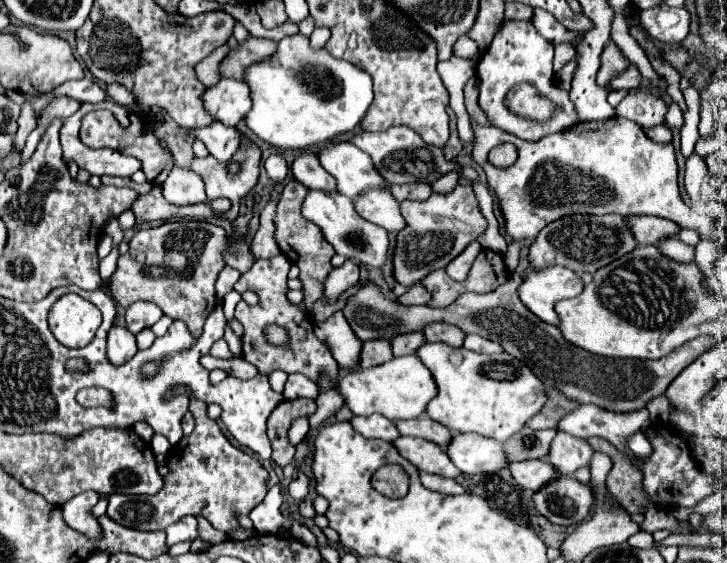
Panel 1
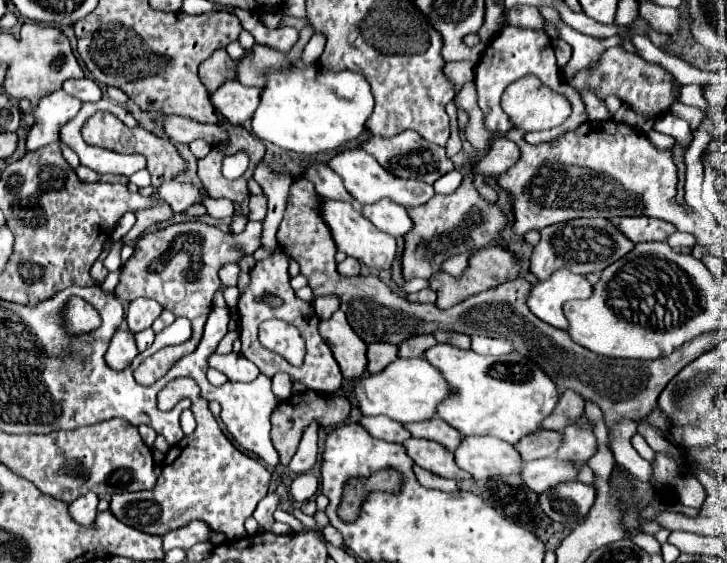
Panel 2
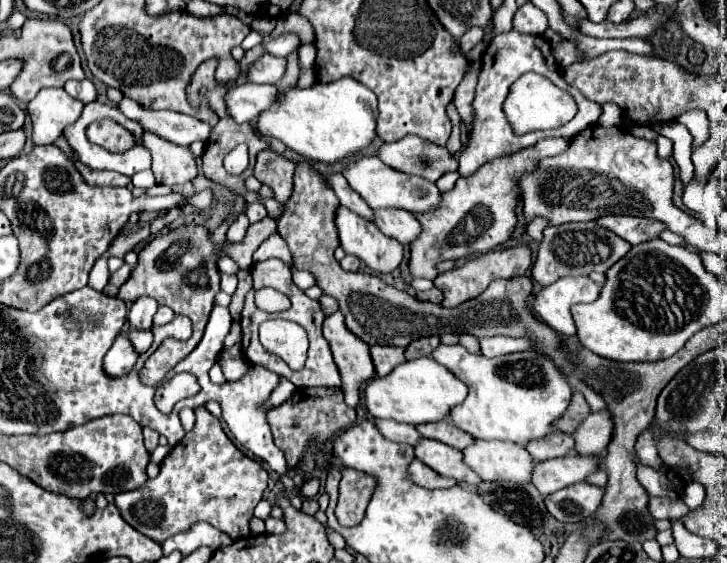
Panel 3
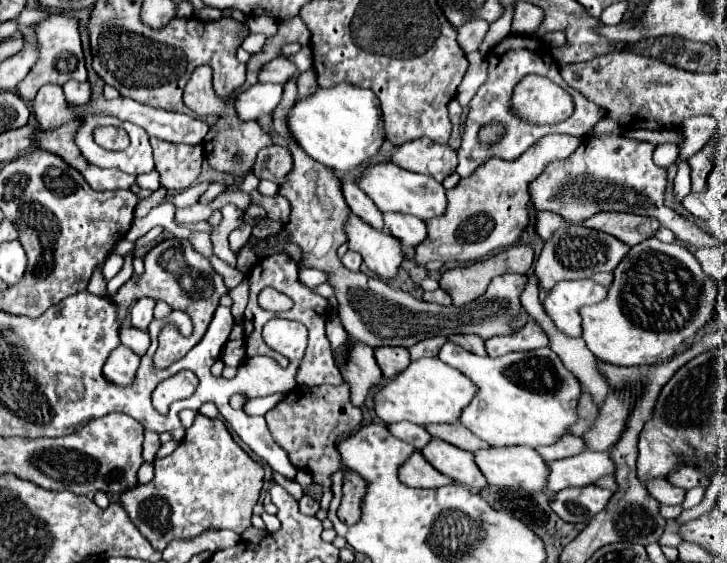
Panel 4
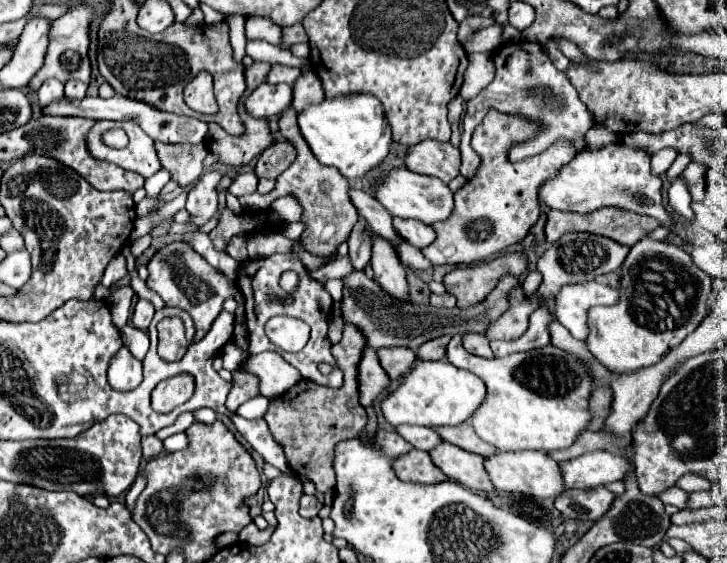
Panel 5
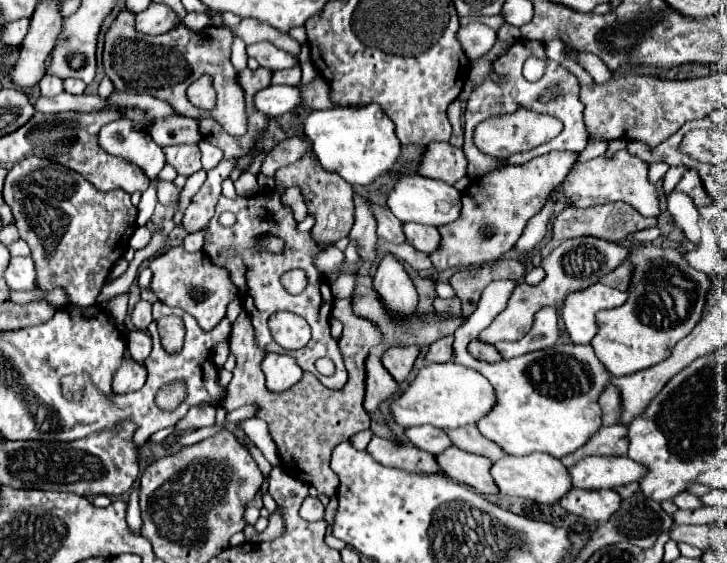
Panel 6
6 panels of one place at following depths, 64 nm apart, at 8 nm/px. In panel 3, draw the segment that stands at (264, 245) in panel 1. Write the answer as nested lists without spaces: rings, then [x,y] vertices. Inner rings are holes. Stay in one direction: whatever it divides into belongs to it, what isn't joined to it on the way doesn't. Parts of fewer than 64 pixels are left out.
[[[264,150],[258,154],[254,176],[272,188],[274,200],[280,204],[286,204],[293,189],[293,176],[295,164],[270,150]]]

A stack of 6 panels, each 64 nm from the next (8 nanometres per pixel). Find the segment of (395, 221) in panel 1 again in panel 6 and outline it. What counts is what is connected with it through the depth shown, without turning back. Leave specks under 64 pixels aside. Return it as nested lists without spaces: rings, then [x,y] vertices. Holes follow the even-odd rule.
[[[408,222],[408,224],[402,224],[402,228],[404,228],[404,236],[408,238],[408,244],[412,244],[412,246],[414,246],[416,250],[420,250],[420,252],[430,254],[430,252],[434,252],[434,250],[438,248],[438,244],[440,244],[440,234],[438,234],[438,230],[432,228],[432,226]]]

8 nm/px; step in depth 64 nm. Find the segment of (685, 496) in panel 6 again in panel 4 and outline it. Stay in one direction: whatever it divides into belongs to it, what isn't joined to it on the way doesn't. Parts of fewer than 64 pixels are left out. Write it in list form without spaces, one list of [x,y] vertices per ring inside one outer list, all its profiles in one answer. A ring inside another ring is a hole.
[[[650,480],[646,488],[650,496],[662,504],[682,504],[684,494],[686,494],[686,490],[670,484],[668,480]]]

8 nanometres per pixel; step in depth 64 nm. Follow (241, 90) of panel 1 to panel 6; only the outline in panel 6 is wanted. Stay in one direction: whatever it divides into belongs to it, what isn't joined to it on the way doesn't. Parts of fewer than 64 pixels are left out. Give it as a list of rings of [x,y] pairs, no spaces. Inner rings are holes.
[[[268,86],[268,88],[262,88],[258,94],[256,94],[256,110],[258,112],[264,112],[266,116],[274,118],[274,116],[282,116],[294,108],[298,108],[300,104],[300,92],[298,88],[294,86]]]

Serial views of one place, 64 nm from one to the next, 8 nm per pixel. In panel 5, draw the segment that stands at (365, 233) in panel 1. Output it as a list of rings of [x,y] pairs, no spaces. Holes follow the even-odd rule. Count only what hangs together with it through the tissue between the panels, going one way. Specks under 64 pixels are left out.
[[[372,232],[368,234],[368,238],[370,238],[370,246],[372,246],[370,266],[376,274],[376,282],[380,282],[380,286],[388,294],[392,294],[400,300],[408,300],[406,272],[400,262],[400,256],[396,252],[396,244],[390,240],[384,240]]]

